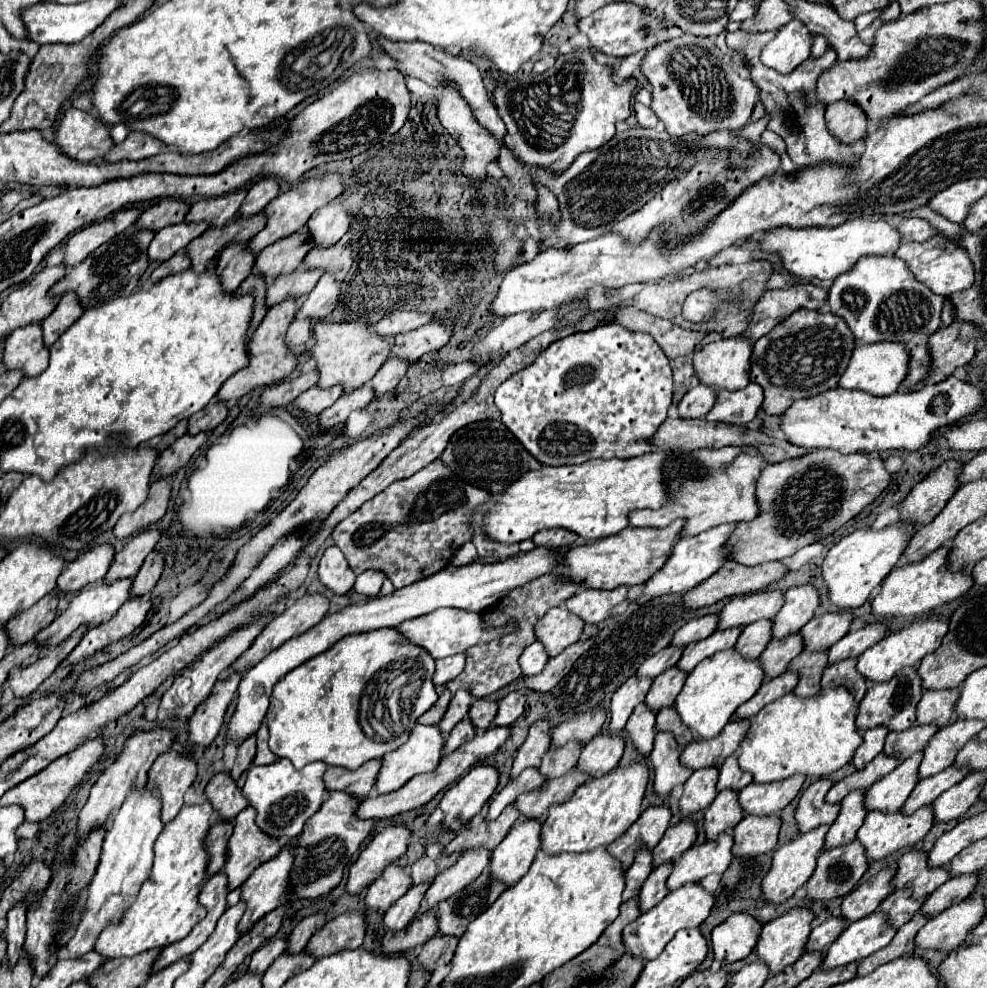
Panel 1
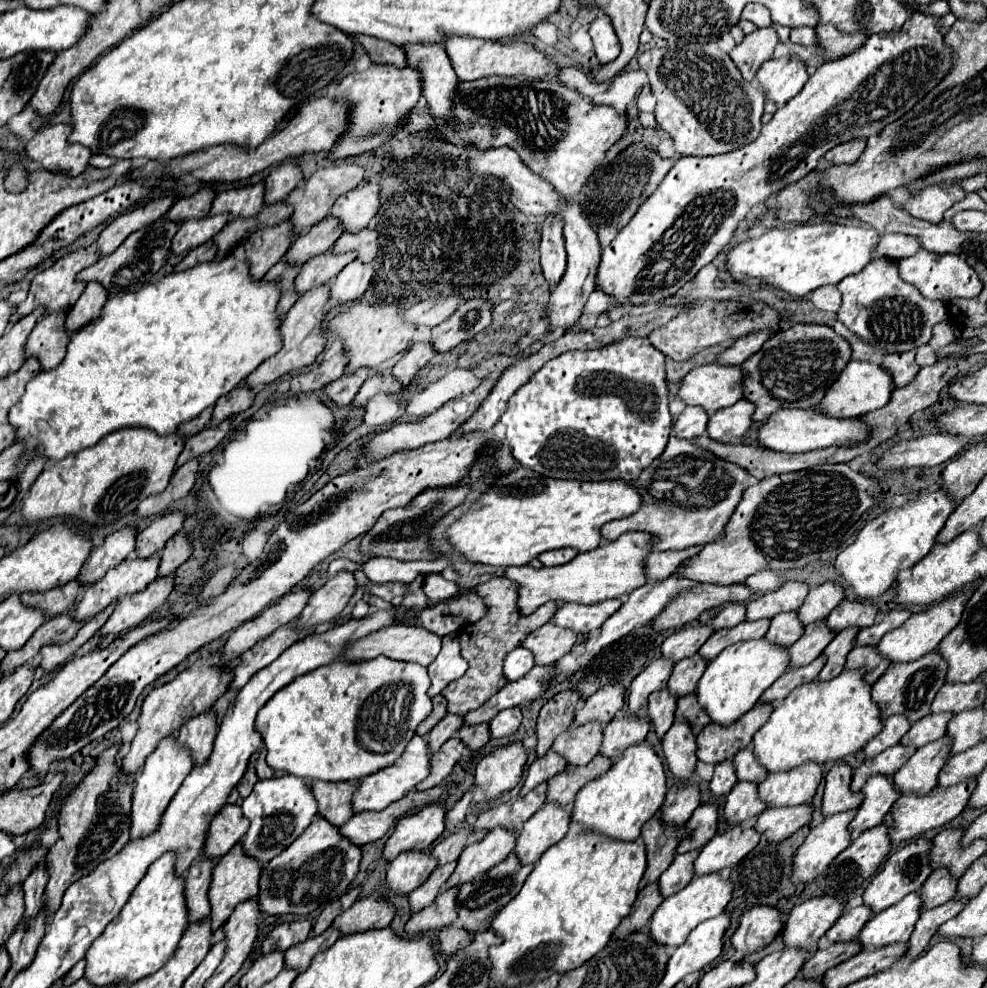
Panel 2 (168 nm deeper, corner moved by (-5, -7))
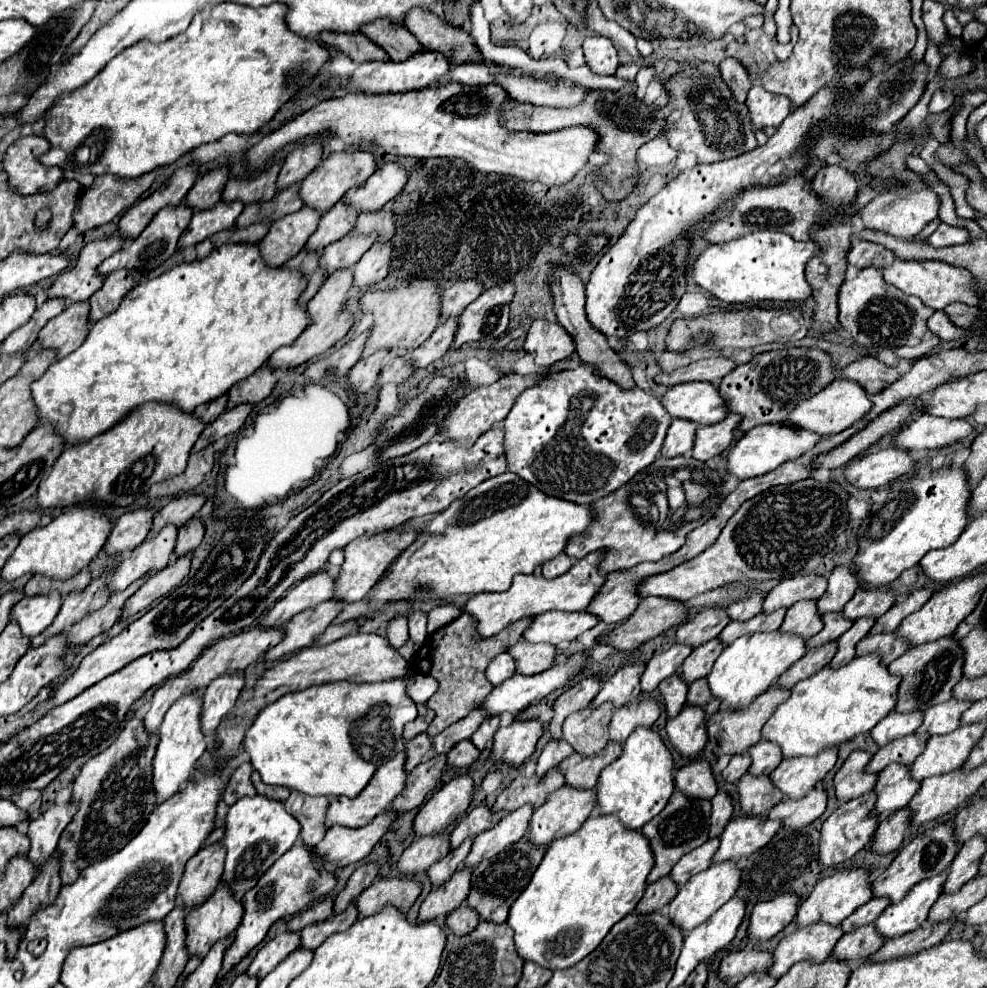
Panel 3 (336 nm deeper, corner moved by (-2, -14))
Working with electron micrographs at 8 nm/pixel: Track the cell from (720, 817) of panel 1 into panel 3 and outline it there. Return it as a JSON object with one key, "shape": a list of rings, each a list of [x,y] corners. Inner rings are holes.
{"shape":[[[745,774],[737,782],[737,792],[739,792],[741,812],[745,816],[761,816],[783,800],[781,792],[777,792],[777,788],[769,784],[767,776]]]}

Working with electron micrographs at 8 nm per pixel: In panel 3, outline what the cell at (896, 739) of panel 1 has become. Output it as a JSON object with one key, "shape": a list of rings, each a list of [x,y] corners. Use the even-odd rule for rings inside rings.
{"shape":[[[949,700],[945,704],[937,704],[925,712],[923,724],[917,728],[915,734],[929,734],[929,736],[941,736],[949,734],[959,728],[959,718],[961,714],[969,708],[969,702],[959,702],[959,700]]]}

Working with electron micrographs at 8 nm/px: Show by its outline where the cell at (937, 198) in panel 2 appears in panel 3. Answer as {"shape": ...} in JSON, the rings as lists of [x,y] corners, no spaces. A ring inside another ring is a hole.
{"shape":[[[893,188],[881,196],[877,196],[875,200],[871,200],[861,212],[859,212],[859,218],[861,222],[867,226],[867,228],[873,228],[873,230],[883,230],[883,232],[889,232],[893,236],[899,236],[899,238],[913,238],[917,236],[931,220],[937,218],[937,212],[939,212],[939,196],[931,190],[931,188],[921,188],[919,192],[917,190],[905,190],[905,188]]]}

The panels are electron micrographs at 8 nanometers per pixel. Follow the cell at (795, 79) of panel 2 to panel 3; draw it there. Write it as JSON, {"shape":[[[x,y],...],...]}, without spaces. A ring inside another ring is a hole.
{"shape":[[[755,86],[747,94],[747,106],[755,128],[779,126],[791,112],[791,100],[787,96],[777,96],[761,86]]]}

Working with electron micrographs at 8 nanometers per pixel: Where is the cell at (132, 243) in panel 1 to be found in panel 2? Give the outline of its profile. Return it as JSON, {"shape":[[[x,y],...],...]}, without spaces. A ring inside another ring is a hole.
{"shape":[[[160,219],[154,221],[152,225],[148,225],[148,229],[140,229],[136,233],[132,233],[114,253],[104,255],[98,263],[94,263],[92,267],[84,269],[78,273],[78,279],[82,281],[100,281],[106,291],[108,297],[118,295],[120,291],[136,291],[142,289],[144,285],[150,283],[150,279],[158,273],[158,269],[162,267],[162,261],[166,263],[168,255],[170,255],[170,245],[172,245],[172,237],[178,231],[178,223],[170,221],[170,219]]]}

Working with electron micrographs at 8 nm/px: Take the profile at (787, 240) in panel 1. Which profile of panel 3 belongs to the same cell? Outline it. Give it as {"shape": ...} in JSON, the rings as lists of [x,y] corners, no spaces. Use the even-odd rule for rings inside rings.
{"shape":[[[755,232],[725,244],[713,244],[695,262],[695,282],[723,302],[805,302],[813,288],[805,278],[807,262],[821,252],[817,242],[797,242],[785,232]]]}

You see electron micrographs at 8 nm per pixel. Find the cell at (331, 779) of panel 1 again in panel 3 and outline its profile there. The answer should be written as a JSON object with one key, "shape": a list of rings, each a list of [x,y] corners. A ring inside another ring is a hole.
{"shape":[[[291,790],[291,796],[285,800],[285,810],[297,820],[301,820],[301,840],[307,846],[315,846],[325,838],[327,826],[325,816],[329,808],[329,798],[325,796],[305,796],[297,790]]]}

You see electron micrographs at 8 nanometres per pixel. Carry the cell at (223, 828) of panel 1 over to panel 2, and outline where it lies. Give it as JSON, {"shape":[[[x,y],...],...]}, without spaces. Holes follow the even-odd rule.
{"shape":[[[200,859],[200,863],[192,863],[186,875],[186,889],[184,897],[188,903],[188,925],[192,921],[200,921],[200,917],[210,915],[210,903],[208,903],[208,887],[212,881],[212,867],[216,861],[212,859]]]}

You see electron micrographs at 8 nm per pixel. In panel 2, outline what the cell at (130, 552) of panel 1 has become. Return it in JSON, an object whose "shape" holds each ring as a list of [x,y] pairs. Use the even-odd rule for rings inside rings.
{"shape":[[[170,511],[156,517],[144,531],[136,537],[136,557],[150,557],[156,551],[162,551],[166,541],[182,529],[186,515],[184,511]]]}

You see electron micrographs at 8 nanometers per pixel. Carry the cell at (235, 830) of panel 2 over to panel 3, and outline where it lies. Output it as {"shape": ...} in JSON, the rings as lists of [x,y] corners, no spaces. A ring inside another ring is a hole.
{"shape":[[[215,842],[199,850],[185,866],[185,874],[179,886],[181,902],[185,908],[201,904],[219,884],[223,876],[227,848],[223,842]]]}

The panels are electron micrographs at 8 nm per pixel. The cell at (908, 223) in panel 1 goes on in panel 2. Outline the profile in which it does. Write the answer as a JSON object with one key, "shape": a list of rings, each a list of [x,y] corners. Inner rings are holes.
{"shape":[[[888,233],[882,235],[876,245],[876,257],[886,257],[892,261],[900,261],[920,249],[920,243],[914,237],[902,233]]]}

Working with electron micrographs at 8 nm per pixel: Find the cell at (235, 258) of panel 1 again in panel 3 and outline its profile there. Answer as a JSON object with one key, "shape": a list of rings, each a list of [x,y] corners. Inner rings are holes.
{"shape":[[[303,206],[295,214],[289,214],[271,224],[267,236],[257,244],[261,258],[269,268],[279,268],[293,258],[315,232],[321,214]]]}

